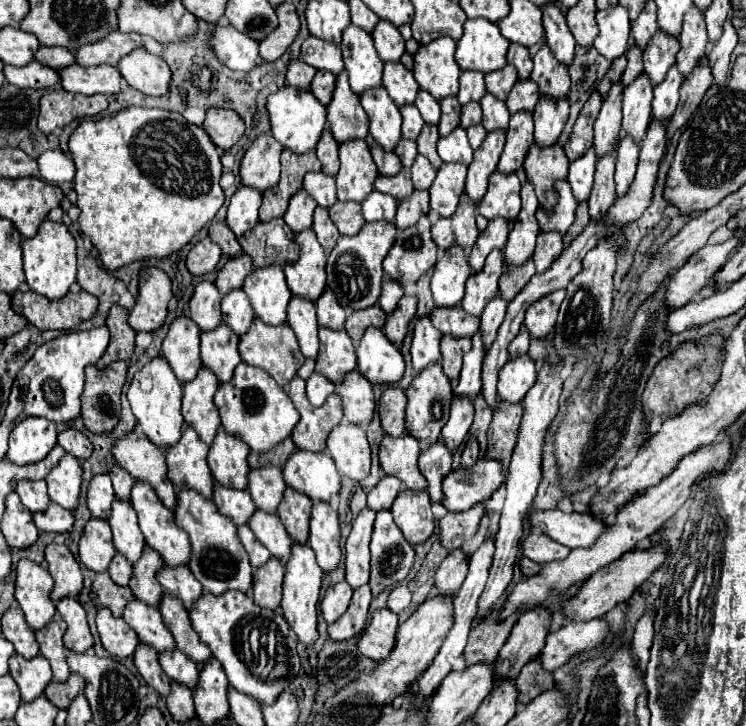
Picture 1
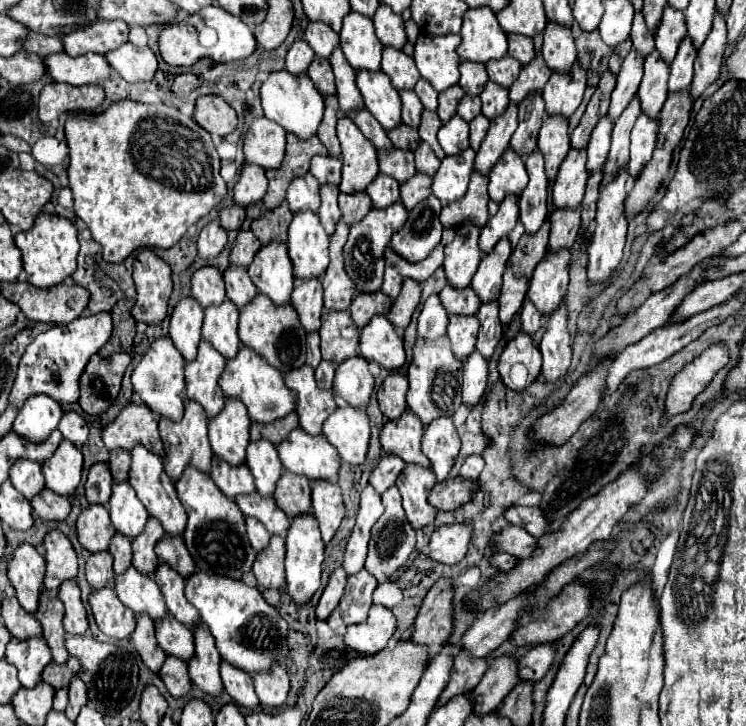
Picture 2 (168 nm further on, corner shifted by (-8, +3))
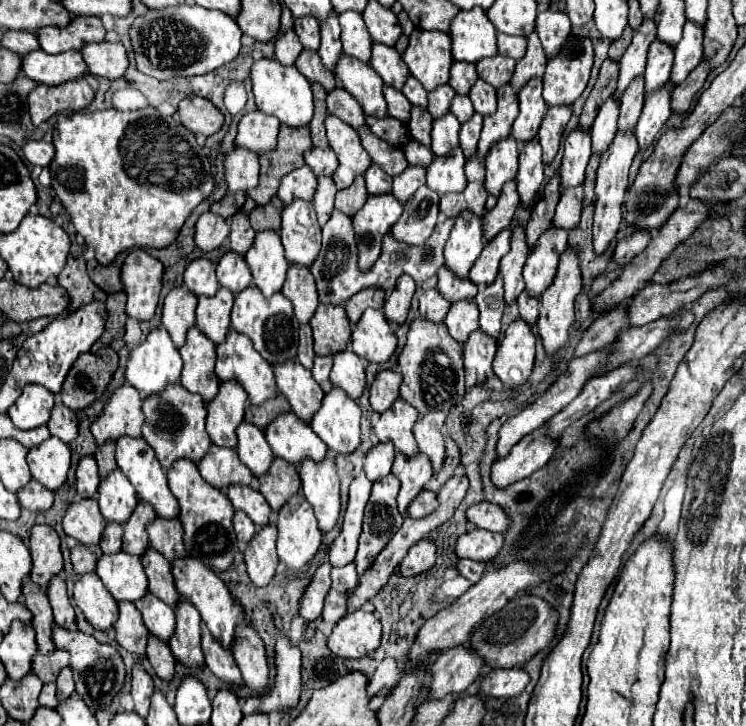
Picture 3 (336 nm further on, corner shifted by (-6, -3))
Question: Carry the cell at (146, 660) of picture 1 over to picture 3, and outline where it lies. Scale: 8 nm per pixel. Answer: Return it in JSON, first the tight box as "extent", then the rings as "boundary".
{"extent":[113,603,149,655],"boundary":[[[119,603],[119,619],[113,627],[117,631],[117,641],[123,649],[137,655],[145,655],[149,631],[145,631],[141,613],[133,603]]]}

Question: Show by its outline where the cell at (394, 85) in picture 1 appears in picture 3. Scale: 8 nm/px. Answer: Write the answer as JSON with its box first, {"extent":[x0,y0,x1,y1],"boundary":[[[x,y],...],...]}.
{"extent":[371,45,409,91],"boundary":[[[373,45],[373,57],[371,57],[371,67],[379,73],[379,77],[385,81],[385,85],[391,85],[401,91],[405,85],[405,79],[409,77],[409,69],[403,63],[401,55],[393,47],[385,45]]]}

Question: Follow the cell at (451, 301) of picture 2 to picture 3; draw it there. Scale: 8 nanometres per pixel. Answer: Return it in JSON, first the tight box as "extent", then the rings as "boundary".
{"extent":[437,267,477,303],"boundary":[[[445,267],[439,269],[439,285],[437,285],[437,289],[441,291],[441,295],[449,303],[455,303],[455,301],[461,301],[461,299],[475,299],[475,295],[477,295],[477,285],[473,285],[469,279],[455,277]]]}

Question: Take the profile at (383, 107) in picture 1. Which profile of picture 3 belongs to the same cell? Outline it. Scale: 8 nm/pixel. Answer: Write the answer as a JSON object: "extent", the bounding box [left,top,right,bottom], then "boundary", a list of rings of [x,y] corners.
{"extent":[335,55,389,119],"boundary":[[[341,55],[335,75],[337,75],[337,79],[341,79],[343,87],[359,101],[359,105],[363,107],[363,111],[369,117],[385,119],[385,115],[389,115],[387,103],[383,97],[385,83],[367,63]]]}

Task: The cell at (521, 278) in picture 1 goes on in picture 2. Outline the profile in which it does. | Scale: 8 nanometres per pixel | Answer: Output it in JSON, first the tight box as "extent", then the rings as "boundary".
{"extent":[509,221,549,279],"boundary":[[[545,221],[535,235],[525,233],[519,239],[515,251],[511,253],[509,265],[515,269],[515,273],[525,275],[529,279],[531,269],[535,269],[535,265],[541,261],[541,257],[547,249],[547,243],[549,243],[549,221]]]}

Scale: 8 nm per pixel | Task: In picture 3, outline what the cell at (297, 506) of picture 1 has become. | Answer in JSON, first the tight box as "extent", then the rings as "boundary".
{"extent":[259,459,301,513],"boundary":[[[275,459],[269,473],[259,477],[259,483],[261,495],[267,499],[275,513],[301,489],[301,477],[297,467],[289,467],[289,463],[285,463],[283,459]]]}

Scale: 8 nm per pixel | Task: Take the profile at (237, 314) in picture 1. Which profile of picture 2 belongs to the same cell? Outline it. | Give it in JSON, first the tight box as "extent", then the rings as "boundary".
{"extent":[223,265,257,309],"boundary":[[[229,265],[223,271],[223,279],[227,289],[227,299],[233,301],[239,309],[251,303],[251,299],[257,295],[257,289],[251,283],[251,277],[247,275],[247,267],[243,265]]]}

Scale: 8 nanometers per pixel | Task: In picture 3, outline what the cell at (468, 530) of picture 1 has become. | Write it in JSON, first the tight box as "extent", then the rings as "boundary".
{"extent":[399,541,437,575],"boundary":[[[419,541],[415,543],[409,553],[405,555],[403,563],[399,565],[399,573],[401,575],[417,575],[417,573],[423,573],[423,571],[429,571],[433,567],[437,559],[437,545],[435,541]]]}

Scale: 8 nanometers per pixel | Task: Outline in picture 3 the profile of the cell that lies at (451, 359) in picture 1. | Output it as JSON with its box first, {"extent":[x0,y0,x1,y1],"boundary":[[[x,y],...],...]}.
{"extent":[445,301,479,345],"boundary":[[[475,301],[453,303],[445,317],[445,325],[449,329],[449,335],[453,335],[453,339],[463,345],[465,339],[469,339],[469,335],[479,329],[479,311]]]}

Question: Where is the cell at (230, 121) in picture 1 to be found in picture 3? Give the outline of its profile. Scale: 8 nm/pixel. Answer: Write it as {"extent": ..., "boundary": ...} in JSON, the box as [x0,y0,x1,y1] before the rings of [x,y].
{"extent":[179,97,225,137],"boundary":[[[203,97],[183,99],[179,103],[179,115],[181,115],[181,123],[189,131],[201,133],[205,137],[217,133],[225,123],[223,113],[209,99]]]}

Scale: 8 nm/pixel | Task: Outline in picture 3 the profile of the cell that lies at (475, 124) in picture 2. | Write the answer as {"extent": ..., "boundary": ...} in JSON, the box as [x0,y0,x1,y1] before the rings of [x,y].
{"extent":[459,113,483,159],"boundary":[[[475,113],[467,123],[461,125],[459,139],[461,139],[461,149],[463,149],[463,153],[465,153],[467,159],[469,159],[469,157],[475,157],[481,127],[483,127],[483,117],[477,115],[477,113]]]}

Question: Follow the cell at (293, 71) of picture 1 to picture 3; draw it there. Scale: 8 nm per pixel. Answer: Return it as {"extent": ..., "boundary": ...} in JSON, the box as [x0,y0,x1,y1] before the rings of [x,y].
{"extent":[275,31,303,65],"boundary":[[[287,31],[285,35],[279,35],[277,37],[277,43],[275,43],[275,57],[281,65],[295,65],[297,61],[297,55],[301,55],[303,47],[301,47],[301,41],[297,39],[295,31]]]}

